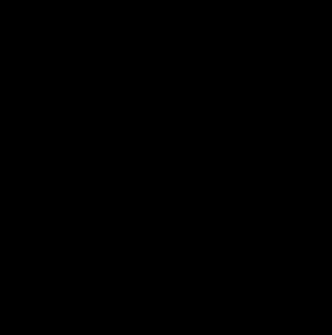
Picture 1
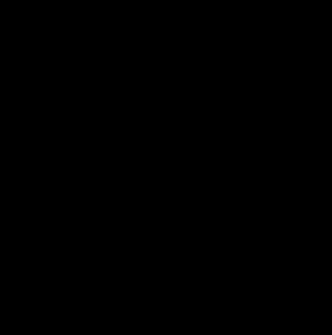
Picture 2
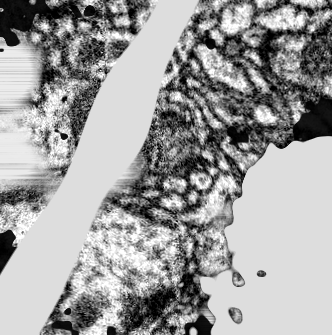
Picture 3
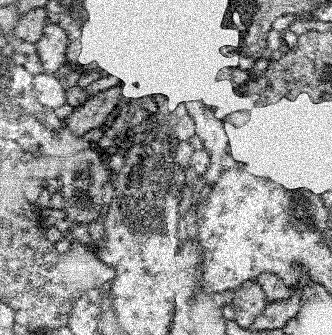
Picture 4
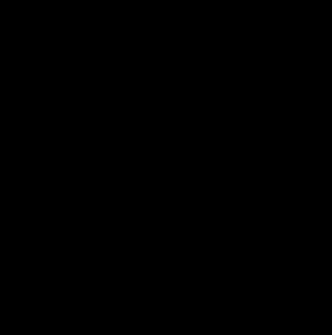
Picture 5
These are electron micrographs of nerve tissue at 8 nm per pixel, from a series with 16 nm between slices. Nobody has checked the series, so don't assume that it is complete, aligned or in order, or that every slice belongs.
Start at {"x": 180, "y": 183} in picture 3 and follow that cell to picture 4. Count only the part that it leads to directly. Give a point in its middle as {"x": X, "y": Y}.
{"x": 185, "y": 153}

